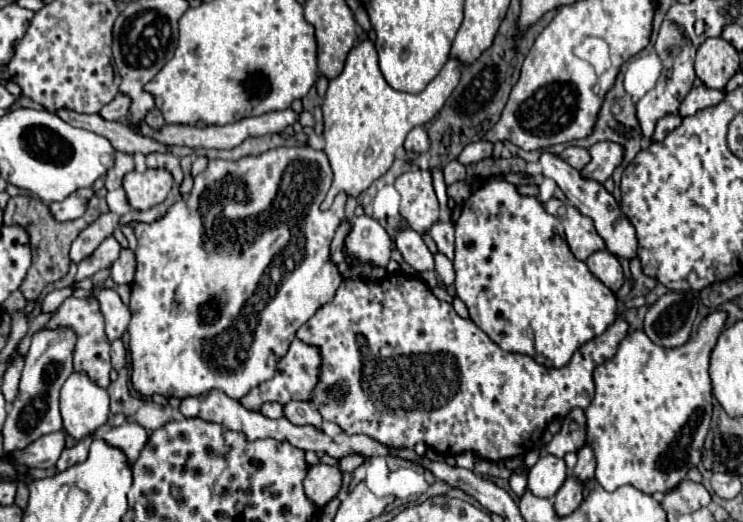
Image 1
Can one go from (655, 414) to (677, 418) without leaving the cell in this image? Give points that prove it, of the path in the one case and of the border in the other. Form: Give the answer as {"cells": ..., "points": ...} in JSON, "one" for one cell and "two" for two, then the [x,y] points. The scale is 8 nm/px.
{"cells":"one","points":[[666,416]]}

